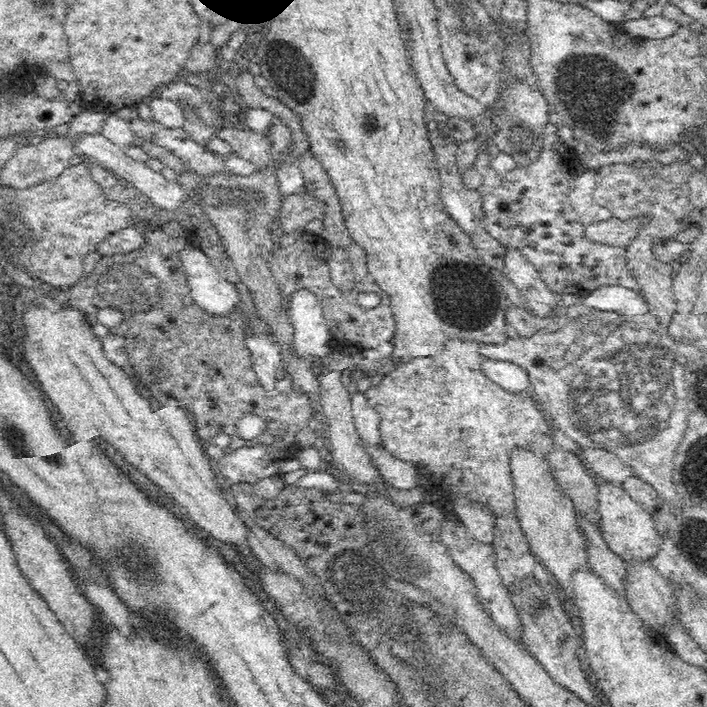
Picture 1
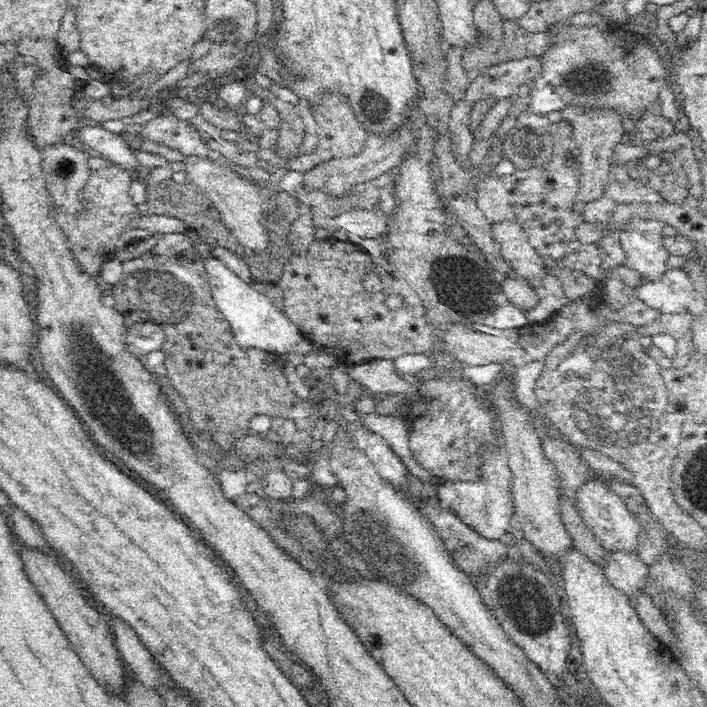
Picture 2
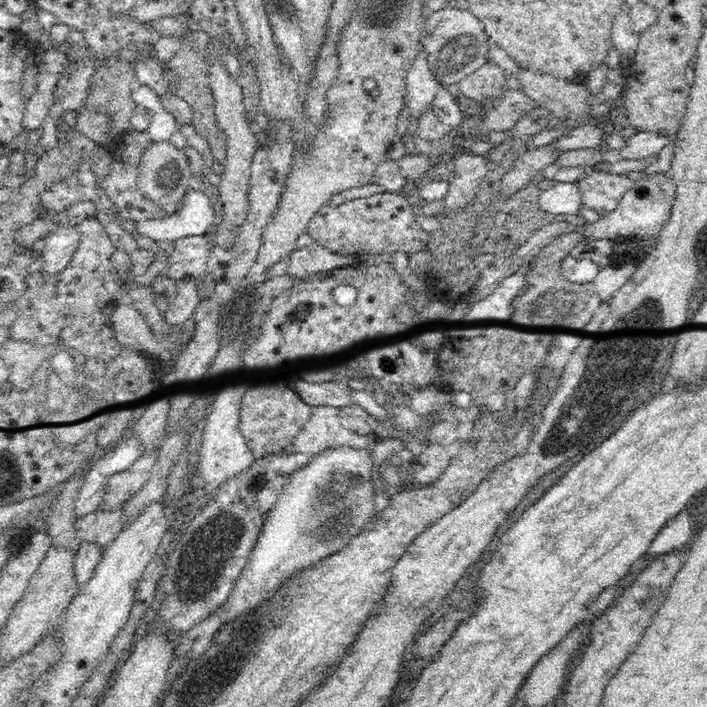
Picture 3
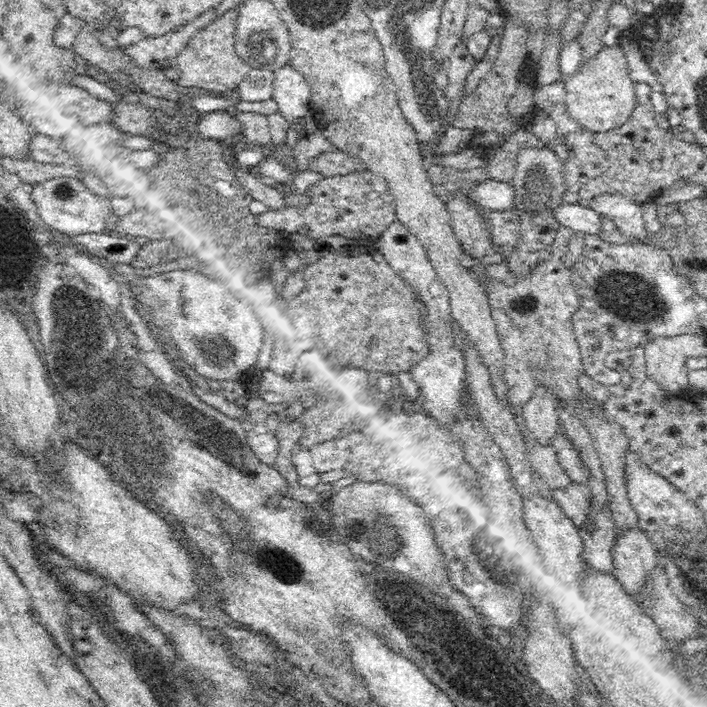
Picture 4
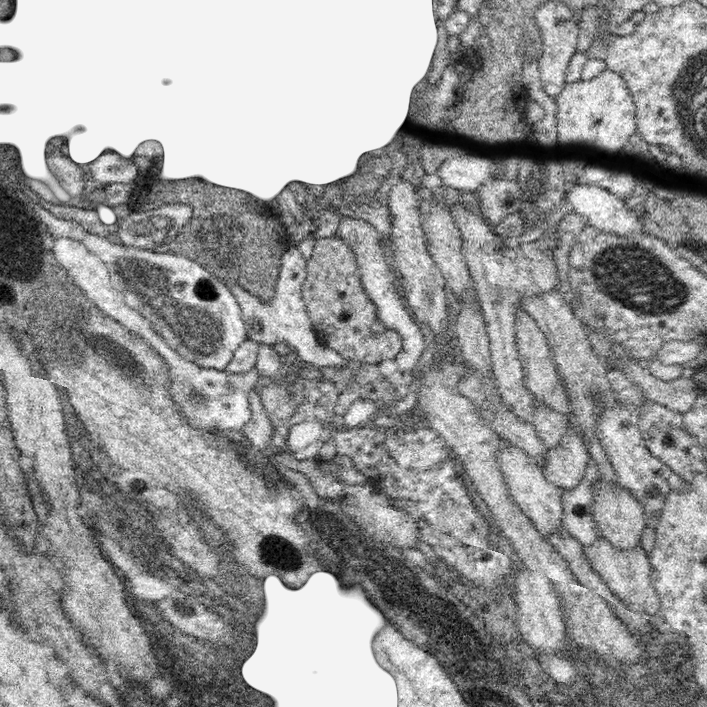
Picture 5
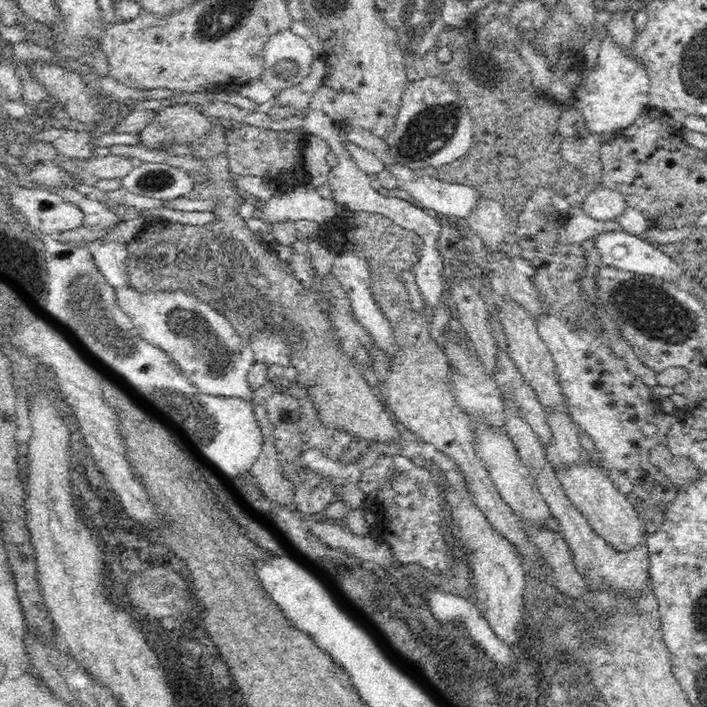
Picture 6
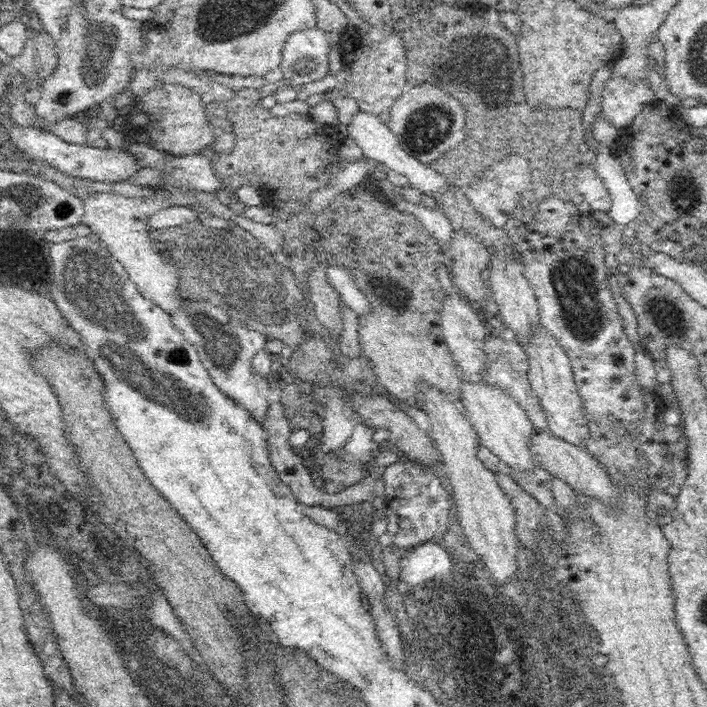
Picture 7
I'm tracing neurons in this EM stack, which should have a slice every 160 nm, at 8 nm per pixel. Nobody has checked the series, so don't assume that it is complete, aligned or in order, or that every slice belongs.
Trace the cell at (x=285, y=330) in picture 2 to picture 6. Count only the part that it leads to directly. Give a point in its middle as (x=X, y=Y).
(x=205, y=345)

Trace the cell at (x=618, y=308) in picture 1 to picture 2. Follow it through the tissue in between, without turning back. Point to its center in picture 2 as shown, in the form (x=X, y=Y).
(x=673, y=294)

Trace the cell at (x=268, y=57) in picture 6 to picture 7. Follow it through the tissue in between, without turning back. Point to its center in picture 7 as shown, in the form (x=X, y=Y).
(x=306, y=56)

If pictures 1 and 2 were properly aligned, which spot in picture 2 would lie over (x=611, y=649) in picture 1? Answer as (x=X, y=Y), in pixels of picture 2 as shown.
(x=609, y=657)

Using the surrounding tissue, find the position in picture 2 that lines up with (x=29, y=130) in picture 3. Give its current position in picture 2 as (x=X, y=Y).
(x=668, y=119)

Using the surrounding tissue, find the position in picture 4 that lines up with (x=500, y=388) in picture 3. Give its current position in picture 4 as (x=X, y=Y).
(x=212, y=404)

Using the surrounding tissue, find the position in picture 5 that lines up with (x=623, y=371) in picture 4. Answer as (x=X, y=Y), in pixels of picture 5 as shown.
(x=622, y=358)

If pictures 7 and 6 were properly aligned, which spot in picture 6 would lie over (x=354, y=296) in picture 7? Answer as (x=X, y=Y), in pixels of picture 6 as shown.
(x=349, y=301)

